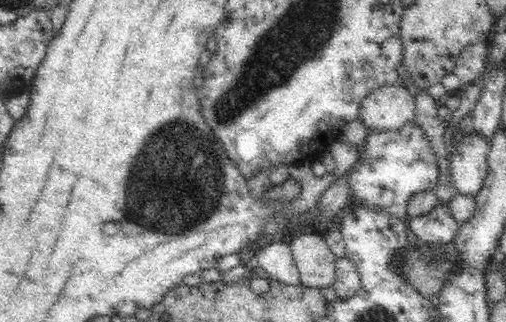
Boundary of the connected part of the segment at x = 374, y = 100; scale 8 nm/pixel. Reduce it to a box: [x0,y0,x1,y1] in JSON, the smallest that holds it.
[358,86,415,131]

